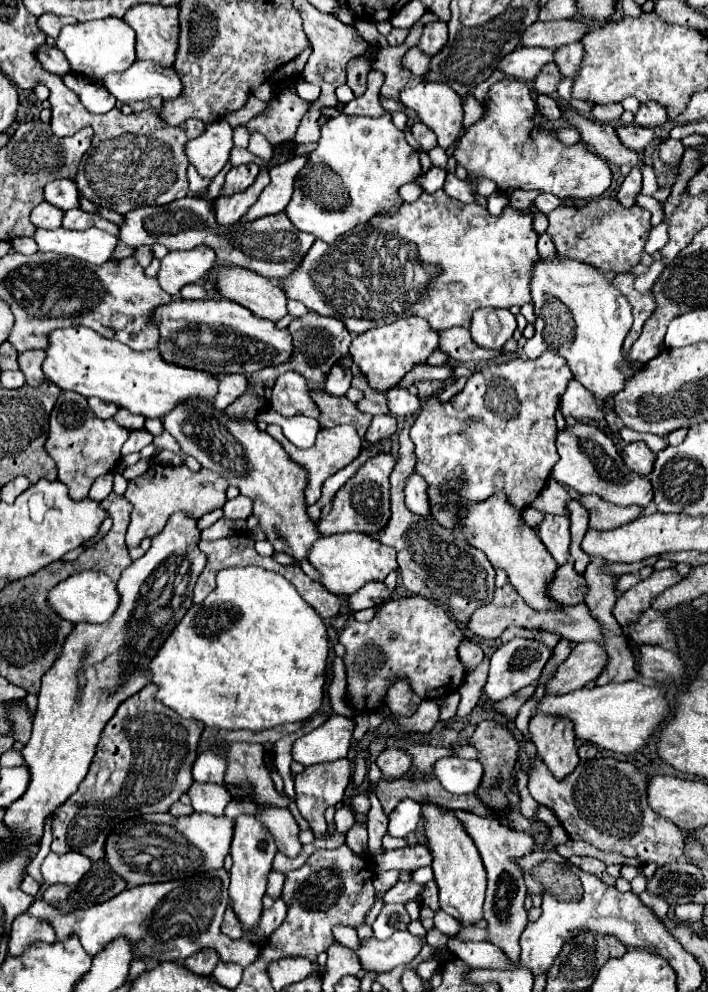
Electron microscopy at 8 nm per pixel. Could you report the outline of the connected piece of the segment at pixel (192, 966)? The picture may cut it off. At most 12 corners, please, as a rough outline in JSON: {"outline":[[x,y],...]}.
{"outline":[[198,952],[182,964],[198,976],[212,976],[216,952]]}

